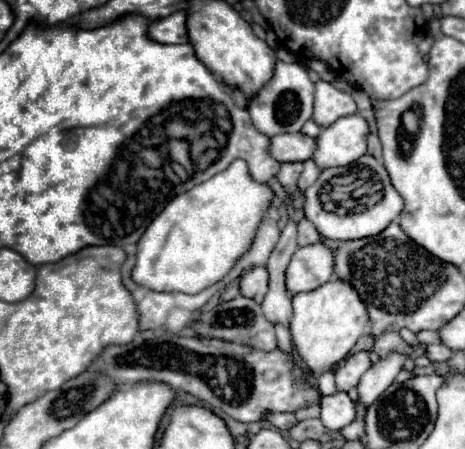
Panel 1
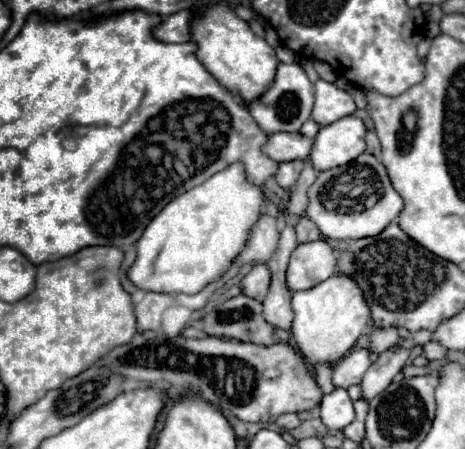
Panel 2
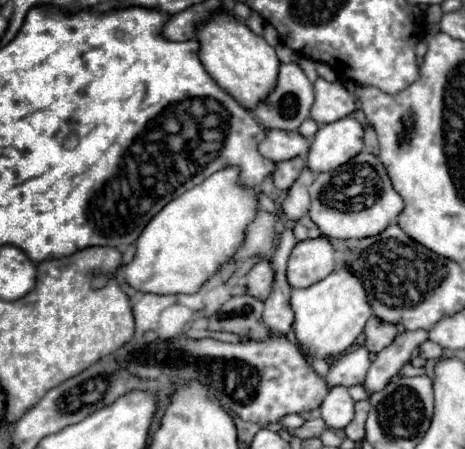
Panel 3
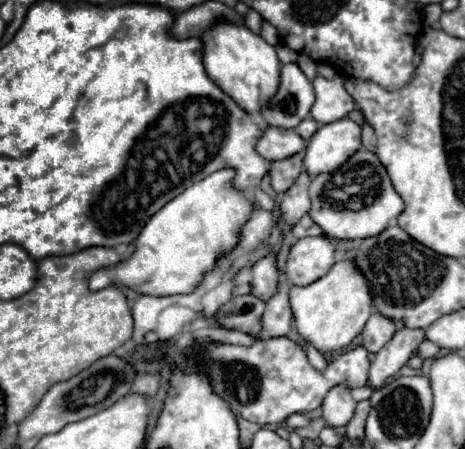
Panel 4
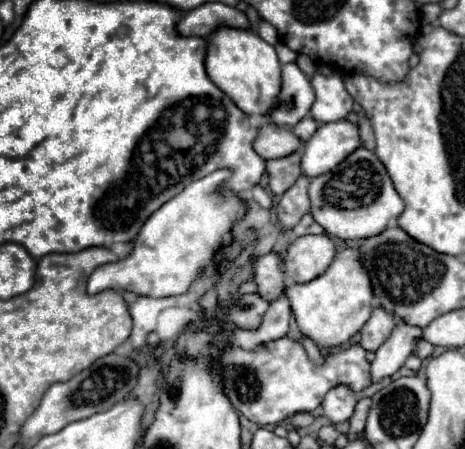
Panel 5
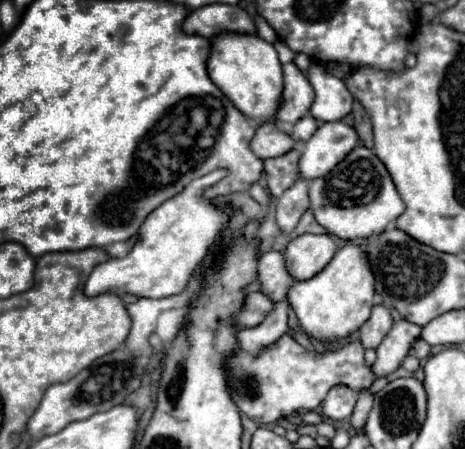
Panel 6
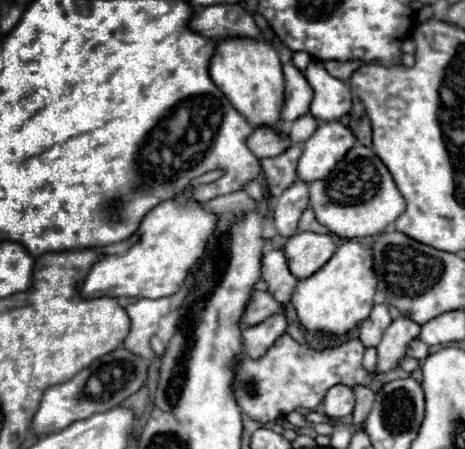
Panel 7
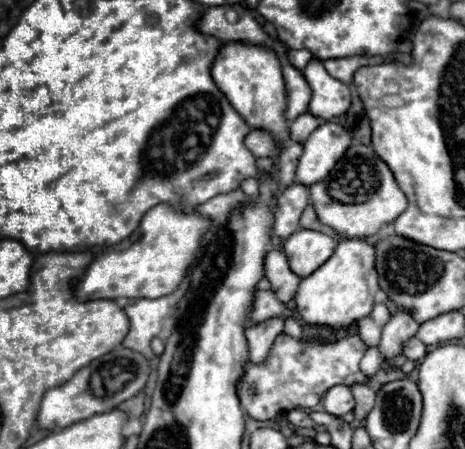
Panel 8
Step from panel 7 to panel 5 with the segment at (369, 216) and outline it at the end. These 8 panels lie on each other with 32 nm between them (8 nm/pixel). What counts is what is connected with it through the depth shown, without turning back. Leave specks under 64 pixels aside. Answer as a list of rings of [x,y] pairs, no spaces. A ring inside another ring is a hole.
[[[370,158],[370,168],[368,168],[368,170],[374,172],[374,174],[370,174],[370,180],[374,180],[374,182],[370,182],[370,184],[380,184],[380,194],[378,194],[378,198],[376,198],[372,204],[360,206],[360,208],[356,208],[356,210],[336,208],[336,206],[332,206],[332,204],[324,198],[322,188],[326,186],[328,180],[312,180],[312,182],[310,182],[308,194],[310,194],[310,200],[312,200],[312,216],[314,216],[314,220],[316,220],[330,236],[336,236],[336,238],[342,238],[342,240],[370,238],[370,236],[376,236],[376,234],[384,232],[384,228],[388,228],[388,224],[390,224],[392,220],[396,220],[396,218],[404,212],[404,202],[402,202],[402,198],[398,196],[398,192],[394,190],[394,184],[392,184],[390,176],[384,172],[384,166],[382,166],[378,160],[372,160],[372,158]]]

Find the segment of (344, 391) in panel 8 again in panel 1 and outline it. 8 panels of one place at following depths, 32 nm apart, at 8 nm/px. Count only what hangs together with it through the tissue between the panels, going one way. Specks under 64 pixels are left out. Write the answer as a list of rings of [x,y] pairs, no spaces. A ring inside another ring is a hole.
[[[336,392],[332,396],[322,396],[320,420],[328,430],[342,430],[354,420],[354,402],[346,392]]]

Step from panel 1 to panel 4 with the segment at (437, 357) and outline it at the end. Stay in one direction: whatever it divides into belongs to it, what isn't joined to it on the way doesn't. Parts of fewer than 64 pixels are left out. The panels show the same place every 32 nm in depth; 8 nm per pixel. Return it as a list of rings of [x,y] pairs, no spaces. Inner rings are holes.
[[[424,340],[420,346],[418,346],[418,350],[416,350],[416,354],[420,356],[420,358],[436,358],[438,356],[438,346],[436,344],[432,344],[430,340]]]

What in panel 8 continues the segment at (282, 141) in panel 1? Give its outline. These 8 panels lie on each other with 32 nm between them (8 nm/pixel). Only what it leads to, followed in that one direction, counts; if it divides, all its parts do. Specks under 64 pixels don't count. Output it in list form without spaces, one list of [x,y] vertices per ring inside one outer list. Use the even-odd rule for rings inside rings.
[[[250,130],[248,136],[244,138],[244,144],[256,158],[276,156],[280,152],[280,148],[276,146],[272,134],[266,132],[266,130]]]

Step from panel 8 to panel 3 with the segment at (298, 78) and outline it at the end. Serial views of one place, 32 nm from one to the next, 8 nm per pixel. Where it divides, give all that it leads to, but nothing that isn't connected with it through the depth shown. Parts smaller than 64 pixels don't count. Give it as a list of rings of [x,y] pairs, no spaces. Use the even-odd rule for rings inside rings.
[[[282,64],[274,92],[258,104],[254,114],[264,128],[296,130],[314,104],[314,86],[298,64]]]

